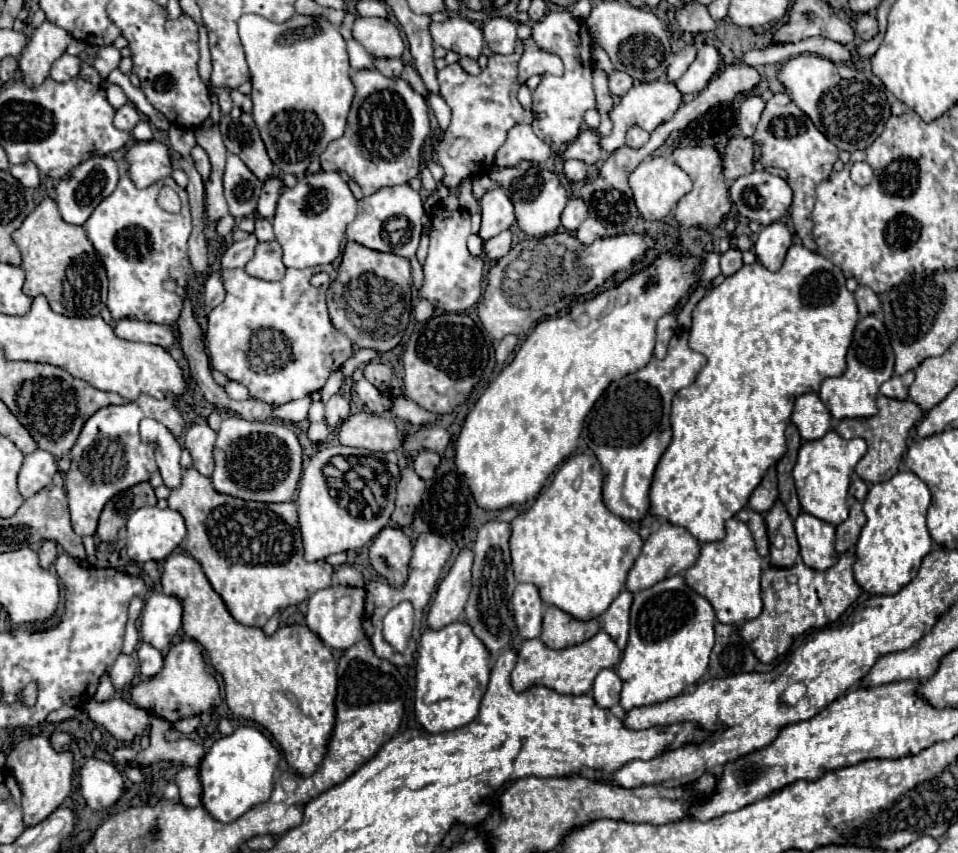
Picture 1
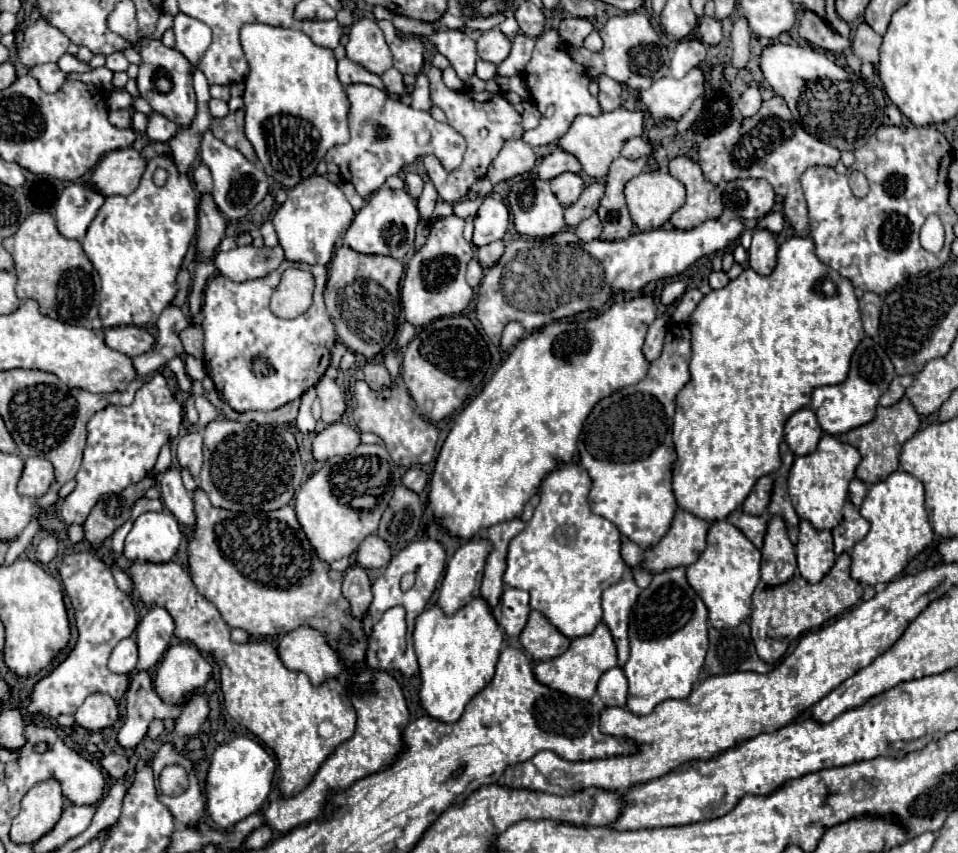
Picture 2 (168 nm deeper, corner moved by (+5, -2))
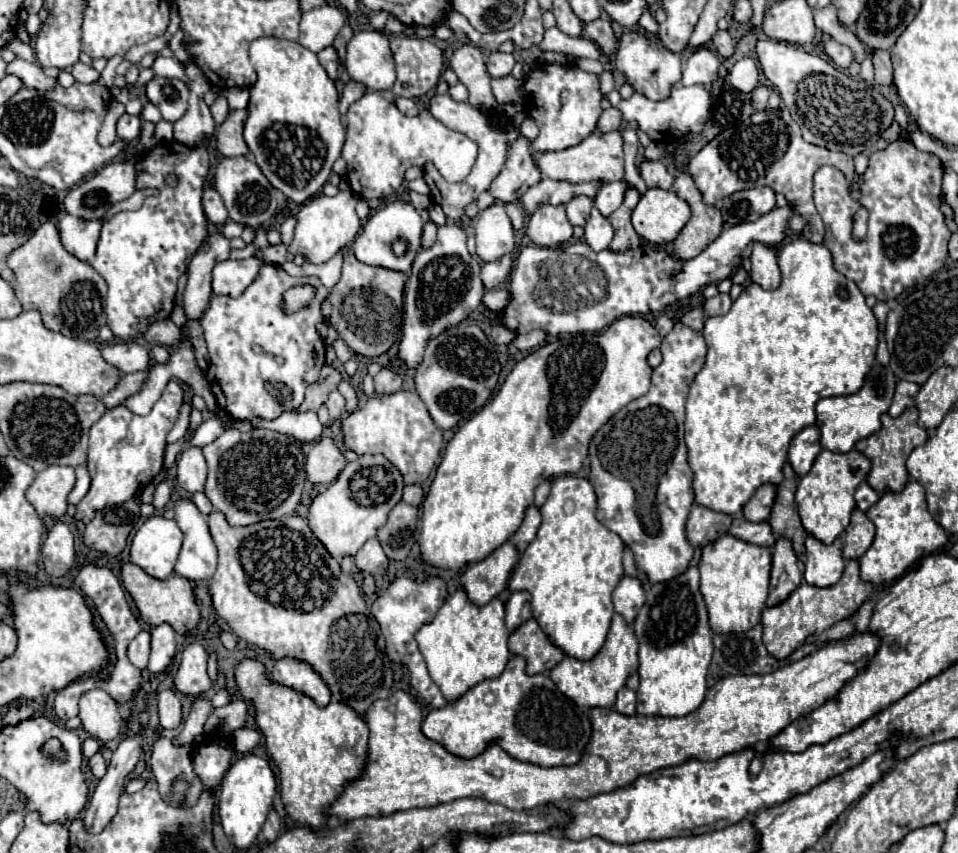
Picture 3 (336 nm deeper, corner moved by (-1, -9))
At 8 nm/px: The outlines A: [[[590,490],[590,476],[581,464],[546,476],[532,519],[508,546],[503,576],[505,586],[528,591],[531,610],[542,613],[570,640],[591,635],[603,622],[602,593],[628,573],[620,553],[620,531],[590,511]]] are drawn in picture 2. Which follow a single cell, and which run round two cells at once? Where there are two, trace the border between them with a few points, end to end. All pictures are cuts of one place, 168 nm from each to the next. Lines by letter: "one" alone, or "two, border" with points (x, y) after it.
A: one

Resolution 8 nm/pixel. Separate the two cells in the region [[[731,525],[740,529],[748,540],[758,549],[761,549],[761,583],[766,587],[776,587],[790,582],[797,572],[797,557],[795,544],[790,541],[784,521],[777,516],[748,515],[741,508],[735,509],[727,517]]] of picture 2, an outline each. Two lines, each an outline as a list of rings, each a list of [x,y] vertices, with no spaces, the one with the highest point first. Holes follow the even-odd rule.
[[[741,508],[735,509],[727,517],[727,521],[731,525],[734,525],[734,527],[740,529],[758,549],[761,549],[763,546],[764,536],[767,531],[767,520],[768,517],[766,515],[748,515]]]
[[[768,516],[767,531],[761,548],[761,583],[776,587],[790,582],[797,572],[795,544],[790,541],[784,521]]]

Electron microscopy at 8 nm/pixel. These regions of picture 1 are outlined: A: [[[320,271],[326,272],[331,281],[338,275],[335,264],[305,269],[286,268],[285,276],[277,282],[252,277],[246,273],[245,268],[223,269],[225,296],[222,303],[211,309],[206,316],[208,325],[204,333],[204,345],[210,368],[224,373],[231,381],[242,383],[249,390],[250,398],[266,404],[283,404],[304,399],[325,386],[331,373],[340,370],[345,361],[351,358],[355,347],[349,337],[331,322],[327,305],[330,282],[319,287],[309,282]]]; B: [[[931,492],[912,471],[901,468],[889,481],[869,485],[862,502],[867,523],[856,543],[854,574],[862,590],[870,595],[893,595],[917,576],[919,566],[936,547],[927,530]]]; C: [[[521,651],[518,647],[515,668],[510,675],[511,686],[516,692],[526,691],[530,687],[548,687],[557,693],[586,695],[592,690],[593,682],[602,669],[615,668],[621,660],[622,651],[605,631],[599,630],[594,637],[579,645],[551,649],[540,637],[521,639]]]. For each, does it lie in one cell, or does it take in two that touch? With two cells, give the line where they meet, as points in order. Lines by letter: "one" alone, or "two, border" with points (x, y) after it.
A: one
B: one
C: one

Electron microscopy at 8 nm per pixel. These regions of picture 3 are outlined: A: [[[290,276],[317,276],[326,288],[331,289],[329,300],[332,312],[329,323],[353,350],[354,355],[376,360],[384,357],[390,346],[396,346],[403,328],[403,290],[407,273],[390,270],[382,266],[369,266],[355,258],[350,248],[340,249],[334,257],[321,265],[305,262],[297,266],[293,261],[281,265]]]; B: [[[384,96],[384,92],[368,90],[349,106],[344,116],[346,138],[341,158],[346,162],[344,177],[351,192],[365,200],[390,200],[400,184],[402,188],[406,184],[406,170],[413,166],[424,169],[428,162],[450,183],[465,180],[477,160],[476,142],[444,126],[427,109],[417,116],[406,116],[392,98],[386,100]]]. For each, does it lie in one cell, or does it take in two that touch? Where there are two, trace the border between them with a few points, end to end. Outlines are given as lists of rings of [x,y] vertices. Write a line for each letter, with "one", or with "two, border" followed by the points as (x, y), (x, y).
A: two, border (345, 249), (342, 253), (339, 280), (330, 288)
B: one

